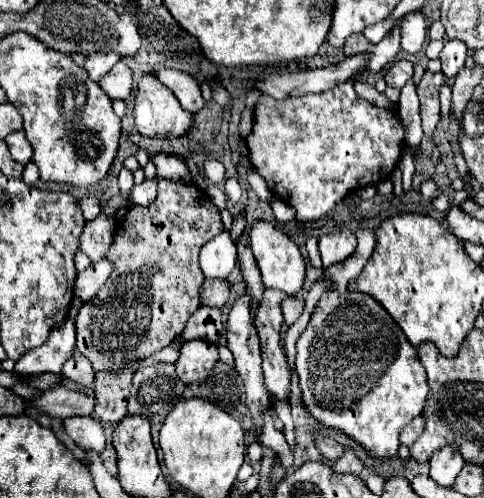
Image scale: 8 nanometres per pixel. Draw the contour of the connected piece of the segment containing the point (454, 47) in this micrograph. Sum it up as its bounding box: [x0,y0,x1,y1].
[440,40,468,78]

